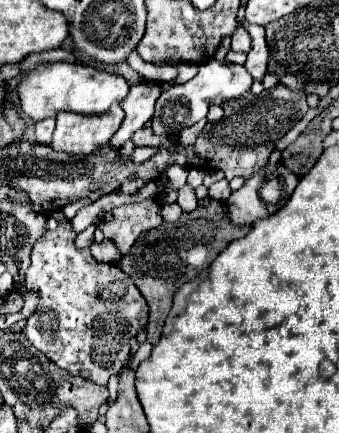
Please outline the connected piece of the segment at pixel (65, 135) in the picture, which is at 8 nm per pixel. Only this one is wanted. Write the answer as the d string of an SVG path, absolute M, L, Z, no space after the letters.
M113 104L109 116L73 116L73 112L59 112L51 148L55 152L89 156L109 144L121 122L123 110L119 104Z

